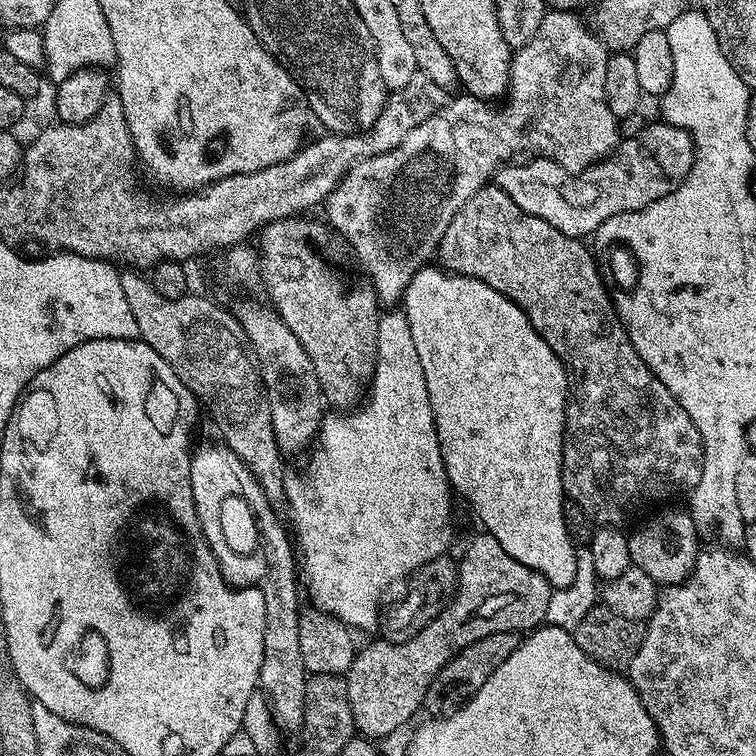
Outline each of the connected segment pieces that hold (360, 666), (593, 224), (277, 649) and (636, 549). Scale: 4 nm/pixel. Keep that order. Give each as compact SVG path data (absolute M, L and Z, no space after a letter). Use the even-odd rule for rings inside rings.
M487 534L479 535L469 542L464 557L459 557L455 595L445 603L438 618L434 618L406 642L395 644L377 638L373 644L368 644L365 648L363 645L357 651L354 662L346 673L346 694L355 731L361 737L377 738L376 736L388 736L391 732L398 731L416 711L421 711L424 696L439 671L472 642L478 642L490 634L498 634L499 631L524 634L545 623L546 606L550 606L550 594L554 590L552 585L546 582L546 578L542 578L542 574L530 570L530 566L522 566L518 558L510 558L510 554L502 550L502 542L498 542L498 538Z
M648 122L641 132L621 139L603 160L581 172L567 172L562 166L558 166L558 162L537 158L497 168L494 184L510 194L510 198L514 198L514 202L518 202L518 206L522 206L526 214L534 214L534 218L550 222L554 230L562 230L562 234L567 236L588 238L598 230L598 226L602 226L602 222L606 222L606 218L614 218L614 214L626 214L630 210L642 210L642 206L670 194L688 177L695 161L696 147L688 129L663 122Z
M247 470L241 471L239 475L240 494L248 500L248 506L252 511L257 528L256 553L261 556L263 564L266 565L266 572L258 585L262 590L262 598L266 598L266 642L262 646L259 687L279 727L285 733L288 731L296 734L304 724L304 699L306 698L306 682L309 677L309 673L304 671L302 650L298 650L298 626L302 615L300 610L296 610L298 560L289 531L285 523L283 526L276 517L277 509L260 489L260 483Z
M662 510L646 520L642 521L632 532L629 531L627 545L630 551L632 565L646 572L647 576L657 584L667 586L669 584L680 584L693 570L696 564L697 554L700 549L698 542L698 525L689 511Z

